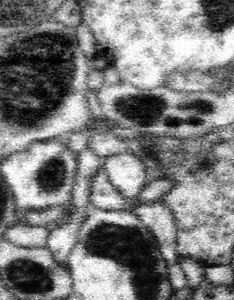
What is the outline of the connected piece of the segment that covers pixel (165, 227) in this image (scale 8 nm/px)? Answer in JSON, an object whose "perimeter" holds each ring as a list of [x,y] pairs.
{"perimeter":[[[165,201],[145,203],[133,208],[139,220],[153,234],[159,251],[170,265],[178,262],[175,213]]]}

